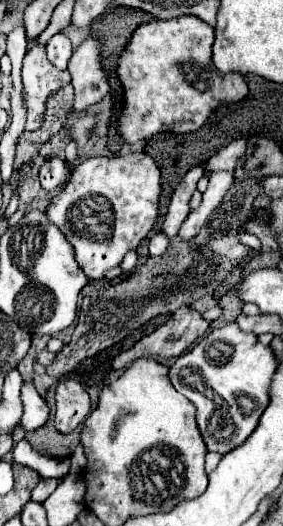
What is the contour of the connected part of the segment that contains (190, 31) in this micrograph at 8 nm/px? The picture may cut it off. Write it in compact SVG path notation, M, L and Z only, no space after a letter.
M176 17L168 21L152 19L136 27L130 41L122 49L116 65L116 73L124 91L124 105L118 117L118 135L124 139L124 143L132 145L160 133L198 131L220 103L238 103L246 97L248 85L240 73L220 73L214 67L212 43L214 27L210 27L198 17Z

